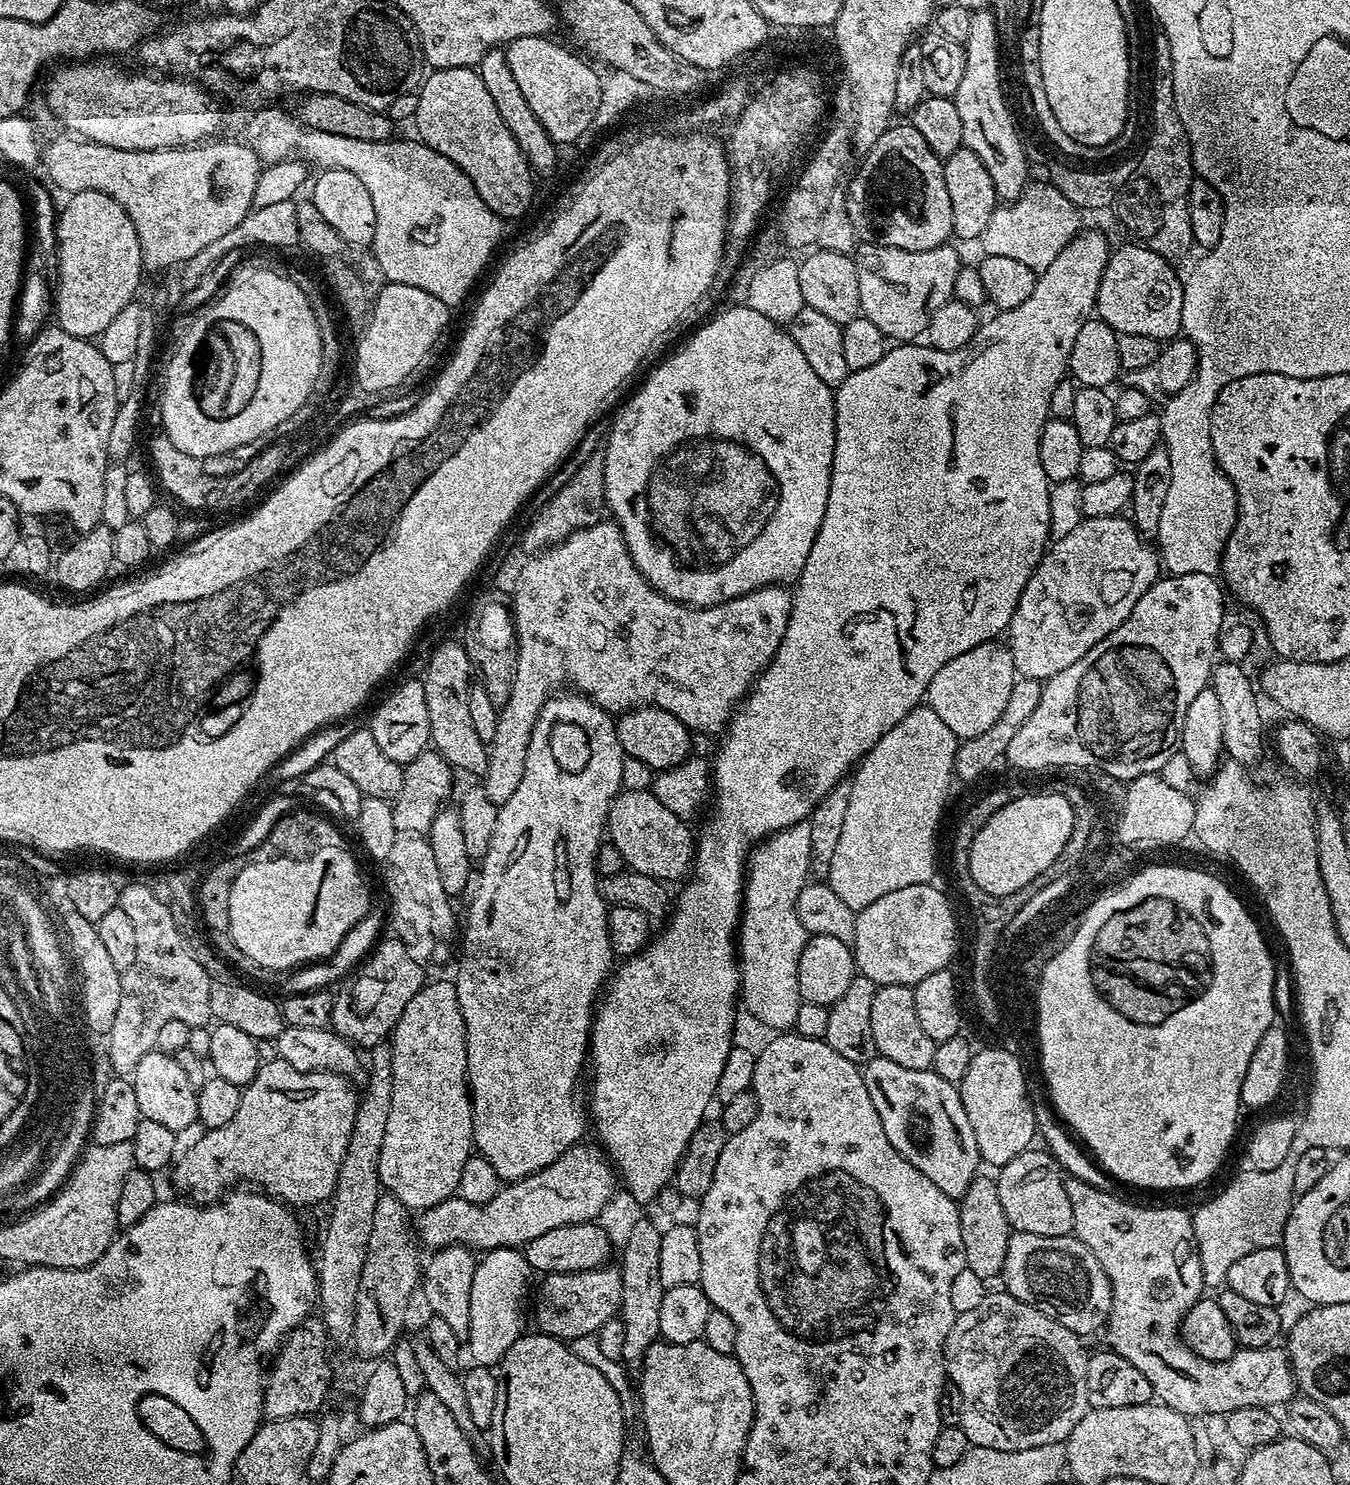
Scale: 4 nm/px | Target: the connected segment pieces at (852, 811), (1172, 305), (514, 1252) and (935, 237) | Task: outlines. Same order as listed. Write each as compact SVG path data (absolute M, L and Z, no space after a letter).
M921 706L910 710L910 714L906 714L906 718L902 718L902 722L898 722L898 726L894 726L886 734L882 734L880 741L864 755L864 759L860 761L850 780L852 785L850 806L846 806L846 822L842 822L842 838L838 838L838 846L834 846L834 858L830 862L826 877L827 885L846 902L847 906L859 910L870 906L870 902L878 902L878 898L882 898L882 894L890 894L893 890L902 890L902 886L933 883L932 875L936 872L936 827L939 826L940 815L944 812L944 799L948 796L948 787L954 784L952 759L956 756L957 747L958 737L952 733L950 726L946 726L946 722L942 722L942 718L938 718L938 714L934 714L932 708Z
M1139 242L1127 243L1108 257L1098 286L1095 315L1118 334L1146 334L1146 338L1161 342L1177 339L1182 332L1184 286L1181 277L1176 277L1172 269L1175 267L1166 258L1154 254L1154 250Z
M515 1247L489 1250L479 1259L471 1287L470 1328L466 1337L467 1349L469 1346L477 1365L491 1368L499 1365L506 1350L521 1335L522 1310L530 1294L530 1278L529 1263L523 1251Z
M910 122L893 123L882 134L882 138L878 138L878 142L874 142L864 156L864 161L860 164L860 169L852 176L848 188L846 184L846 210L850 214L850 222L854 222L854 230L857 237L865 244L877 244L878 246L894 246L898 250L934 250L938 246L949 243L950 237L953 235L952 230L952 211L950 210L950 190L946 186L946 178L944 177L945 161L941 157L934 154L934 150L930 150L930 146L926 146L926 138L922 138L922 134L918 134L918 130L914 130L914 126Z

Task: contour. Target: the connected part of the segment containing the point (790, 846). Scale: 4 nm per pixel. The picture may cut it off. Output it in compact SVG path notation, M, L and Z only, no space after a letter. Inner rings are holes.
M808 823L774 833L751 853L744 881L744 902L738 929L738 967L742 1004L760 1024L776 1034L795 1029L801 1006L798 958L809 934L796 913L798 894L809 883L812 847Z

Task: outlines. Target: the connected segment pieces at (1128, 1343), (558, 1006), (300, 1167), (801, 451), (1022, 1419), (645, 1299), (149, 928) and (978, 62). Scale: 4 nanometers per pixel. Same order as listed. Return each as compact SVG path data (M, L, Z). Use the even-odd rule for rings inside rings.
M1076 1177L1065 1179L1066 1194L1070 1198L1072 1232L1098 1258L1098 1266L1106 1274L1112 1287L1112 1305L1108 1315L1107 1347L1122 1354L1150 1382L1153 1397L1167 1408L1178 1410L1186 1417L1225 1415L1242 1406L1258 1406L1275 1409L1297 1395L1296 1379L1292 1377L1292 1365L1283 1347L1240 1348L1229 1360L1214 1362L1194 1354L1184 1343L1182 1325L1184 1316L1205 1295L1202 1278L1202 1262L1196 1245L1192 1225L1192 1212L1184 1208L1143 1208L1140 1204L1127 1204L1111 1191L1096 1189Z
M568 690L565 696L560 695L561 694L553 694L549 696L548 701L542 706L542 710L534 722L534 730L530 734L530 746L526 750L526 770L522 770L522 782L518 782L518 790L514 790L514 794L510 794L510 798L506 798L506 802L499 805L500 813L498 814L498 822L494 822L494 838L490 838L490 850L484 855L483 861L478 868L478 880L480 876L480 885L477 886L476 893L472 896L472 905L468 908L468 925L466 925L465 928L463 925L462 928L462 934L464 930L464 976L455 977L454 980L456 993L458 994L458 1006L462 1010L462 1018L466 1026L466 1042L468 1043L468 1086L472 1097L472 1142L475 1151L479 1153L486 1162L490 1162L494 1170L496 1170L497 1174L500 1176L501 1181L504 1182L520 1180L524 1176L541 1171L544 1167L548 1167L551 1163L555 1162L565 1150L576 1146L585 1139L584 1127L586 1129L589 1127L590 1120L586 1115L585 1101L582 1099L581 1093L580 1096L576 1093L576 1087L580 1084L580 1075L582 1075L583 1072L585 1075L586 1072L586 1061L590 1056L592 1018L596 1011L597 1003L610 979L610 973L613 971L612 963L614 963L610 938L608 937L609 905L605 903L603 897L600 895L598 873L596 870L596 855L606 836L608 811L612 808L612 801L615 800L622 791L621 784L625 754L622 750L622 746L618 742L616 720L613 719L607 710L599 708L596 703L589 700L587 696L577 694L572 690Z
M265 1059L255 1078L243 1085L238 1114L234 1114L226 1126L207 1129L203 1133L205 1136L198 1137L185 1152L183 1149L179 1153L171 1172L177 1190L184 1195L181 1197L197 1206L207 1206L217 1203L229 1190L244 1185L255 1186L265 1196L297 1209L320 1204L323 1200L324 1203L331 1201L339 1167L346 1155L351 1131L354 1130L357 1093L352 1093L347 1075L338 1072L303 1072L294 1070L294 1066L282 1059L271 1059Z
M747 306L728 308L721 316L714 317L705 328L699 328L695 329L697 332L689 338L688 345L685 348L678 349L669 360L662 361L663 359L661 359L644 376L649 375L645 378L644 385L625 402L624 409L617 414L616 421L613 422L612 429L608 432L608 445L603 445L602 451L604 454L604 502L607 511L610 516L612 512L611 519L620 527L630 558L638 566L638 570L646 578L646 582L650 582L650 586L654 590L658 590L666 598L678 601L679 604L686 604L690 608L709 608L715 604L745 596L759 588L787 585L789 582L795 581L799 577L800 571L806 566L806 558L810 558L810 546L814 546L816 535L822 526L822 518L826 514L826 502L830 494L832 459L834 458L834 446L836 445L836 397L833 389L828 388L826 382L822 382L822 378L818 378L818 374L814 374L814 370L810 370L806 357L802 355L802 350L798 350L798 346L794 346L792 335L781 325L774 323L770 318L766 318L764 312L759 312Z
M1007 1290L999 1291L989 1291L988 1296L982 1298L982 1303L974 1310L959 1313L944 1343L944 1370L947 1379L958 1390L962 1402L959 1427L964 1429L969 1445L977 1448L1017 1452L1018 1450L1030 1450L1034 1446L1063 1444L1068 1439L1070 1430L1074 1430L1074 1426L1078 1426L1078 1422L1082 1422L1082 1418L1089 1410L1088 1399L1086 1398L1086 1362L1089 1353L1084 1352L1085 1341L1077 1336L1075 1332L1066 1330L1066 1326L1054 1322L1054 1318L1042 1314L1042 1310L1034 1310L1034 1306L1014 1298Z
M641 1218L630 1238L622 1246L624 1257L618 1261L622 1278L622 1298L618 1319L626 1330L622 1345L622 1361L629 1369L636 1370L643 1365L644 1356L652 1344L660 1340L658 1317L662 1310L664 1287L662 1278L658 1278L658 1261L662 1251L661 1232L651 1219Z
M125 883L118 906L126 910L138 934L134 963L120 978L118 1014L114 1014L114 1026L106 1033L108 1060L116 1071L113 1073L124 1078L136 1071L146 1054L154 1051L164 1023L186 1022L191 1028L202 1028L212 1020L210 990L214 980L188 949L183 934L176 929L173 909L158 902L151 883Z
M973 11L970 22L970 38L964 43L966 50L966 74L954 97L958 115L962 117L963 147L972 151L983 175L994 182L994 190L1001 201L1016 200L1029 187L1028 156L1020 141L1020 132L1012 121L1012 112L1004 101L1000 89L1000 36L996 33L997 17L991 11Z

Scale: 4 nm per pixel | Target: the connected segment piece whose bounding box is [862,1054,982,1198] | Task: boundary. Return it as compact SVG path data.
M877 1054L869 1064L863 1065L866 1090L870 1094L870 1102L874 1102L874 1110L878 1110L878 1118L882 1118L882 1130L886 1130L886 1138L890 1138L890 1146L914 1166L930 1182L938 1186L942 1193L961 1198L967 1192L973 1179L982 1168L978 1154L978 1144L974 1142L974 1130L970 1127L970 1118L966 1118L966 1110L962 1106L959 1087L942 1078L931 1070L906 1070L906 1066L898 1066L898 1062L890 1062L890 1058Z

